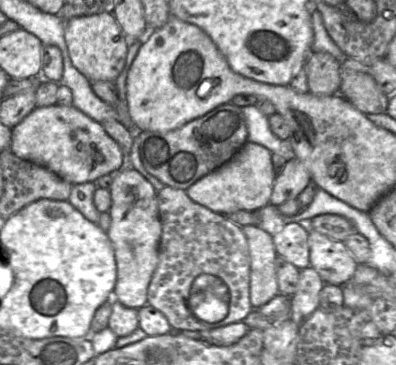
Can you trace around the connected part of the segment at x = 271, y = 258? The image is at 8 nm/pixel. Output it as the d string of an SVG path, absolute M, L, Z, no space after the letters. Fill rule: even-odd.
M255 225L242 227L250 255L250 302L260 308L279 293L272 235Z

